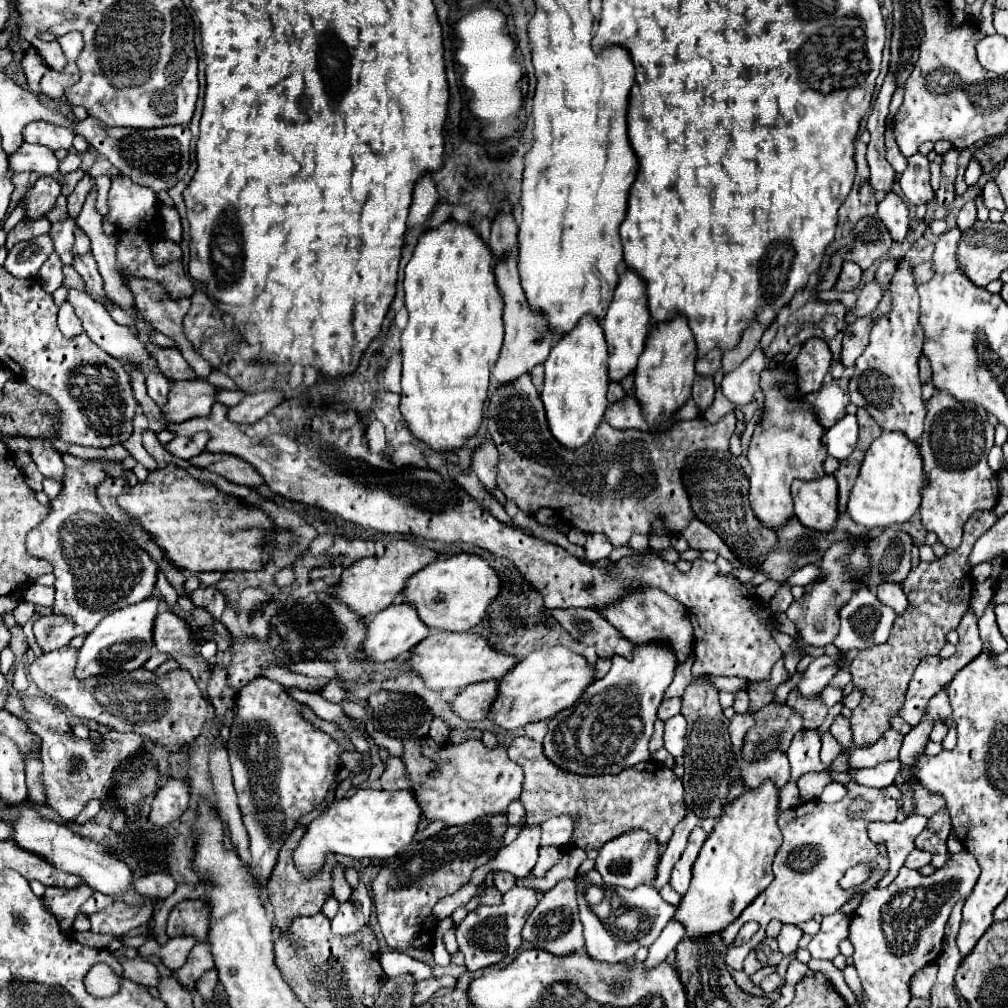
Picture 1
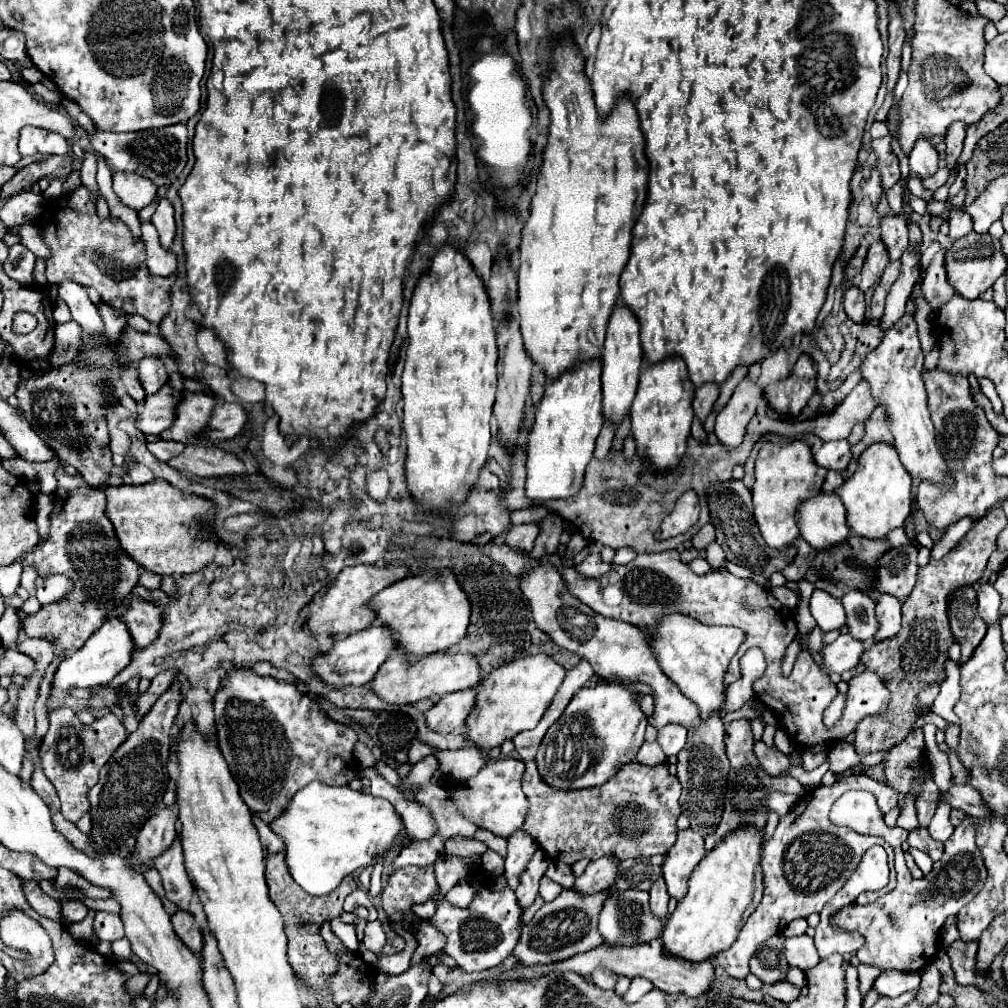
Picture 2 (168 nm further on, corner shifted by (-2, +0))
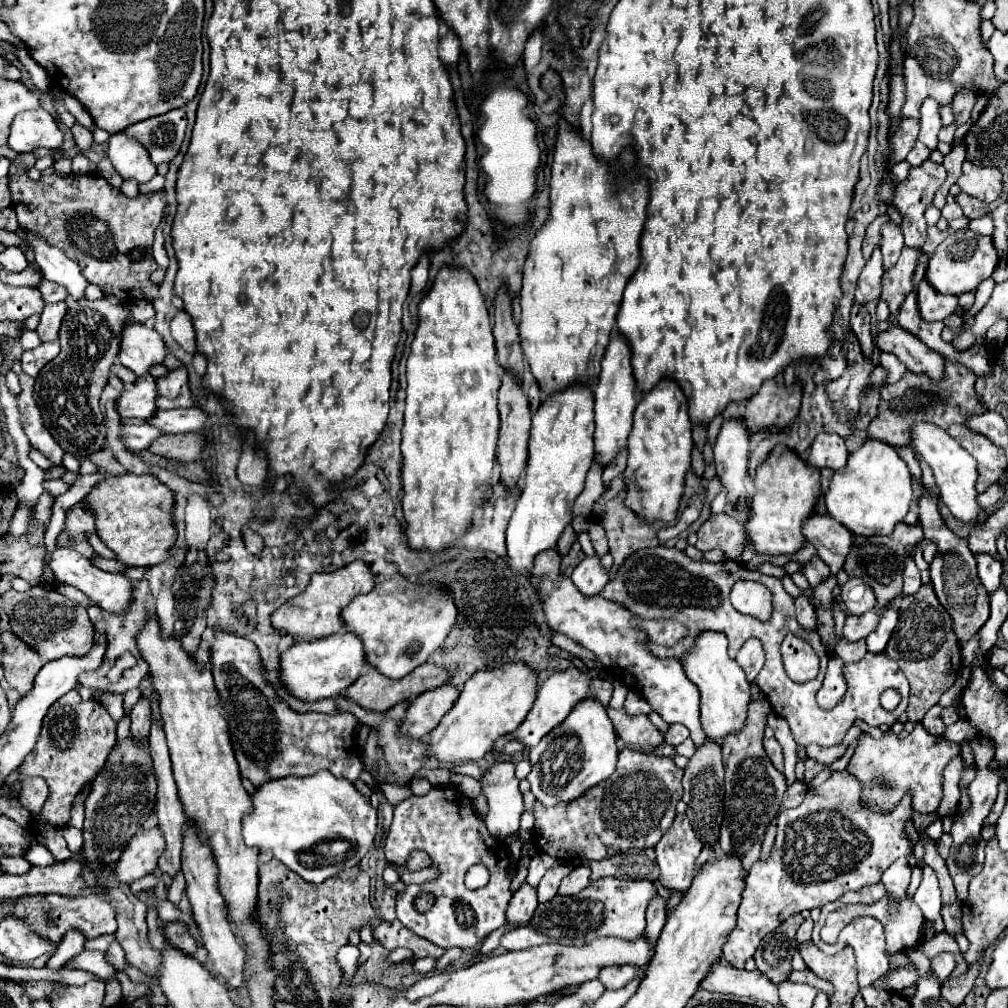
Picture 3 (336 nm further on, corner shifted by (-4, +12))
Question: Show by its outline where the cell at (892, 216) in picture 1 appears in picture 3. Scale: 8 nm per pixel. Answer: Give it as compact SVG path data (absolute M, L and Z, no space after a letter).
M892 221L886 223L882 227L882 243L880 243L880 251L882 251L882 259L884 259L884 271L894 267L894 263L900 257L902 247L904 247L904 237L902 237L900 227L894 225Z

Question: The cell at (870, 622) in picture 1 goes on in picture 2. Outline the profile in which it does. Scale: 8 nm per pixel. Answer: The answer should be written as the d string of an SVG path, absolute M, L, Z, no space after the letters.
M846 591L842 597L842 605L846 609L846 627L848 633L864 643L870 643L874 633L878 633L878 617L874 613L876 603L864 591Z

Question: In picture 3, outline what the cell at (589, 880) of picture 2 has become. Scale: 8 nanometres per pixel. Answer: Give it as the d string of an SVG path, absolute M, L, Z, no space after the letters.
M576 867L570 875L566 875L562 879L562 885L558 887L558 895L580 893L582 889L586 889L586 885L590 885L588 877L590 877L590 869L588 867Z

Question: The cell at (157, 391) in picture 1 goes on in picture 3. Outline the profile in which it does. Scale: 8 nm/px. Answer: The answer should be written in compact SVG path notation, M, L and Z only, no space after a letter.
M128 319L122 331L118 361L136 375L144 375L150 365L162 363L164 357L166 345L162 337L154 329Z

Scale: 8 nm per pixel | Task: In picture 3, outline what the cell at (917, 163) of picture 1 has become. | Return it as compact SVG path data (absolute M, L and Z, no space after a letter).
M926 97L926 101L922 103L922 109L920 109L920 135L918 135L918 139L926 147L938 145L938 131L942 129L938 109L940 109L940 105L932 97Z

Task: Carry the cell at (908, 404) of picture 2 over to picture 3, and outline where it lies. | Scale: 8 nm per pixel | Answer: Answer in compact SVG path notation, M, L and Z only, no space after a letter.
M932 423L914 425L910 447L912 447L912 451L920 453L922 459L932 467L936 485L940 489L940 501L950 509L950 513L962 523L972 523L972 525L980 523L984 511L976 501L978 491L974 485L978 479L978 467L976 467L974 457L970 457L970 453L966 453L966 449L962 449L958 445L958 441L954 441L944 429L938 429Z

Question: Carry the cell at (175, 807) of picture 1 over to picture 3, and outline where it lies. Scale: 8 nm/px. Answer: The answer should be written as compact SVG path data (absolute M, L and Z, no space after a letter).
M158 827L138 833L128 843L122 857L116 863L118 881L122 881L124 885L130 885L132 881L152 873L156 869L156 863L162 851L164 851L164 837Z

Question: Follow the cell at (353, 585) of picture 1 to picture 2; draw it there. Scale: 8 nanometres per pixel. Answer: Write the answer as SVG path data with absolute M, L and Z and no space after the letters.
M356 565L356 567L344 567L340 575L334 581L328 581L322 591L318 591L312 599L312 609L306 617L306 625L314 635L330 633L330 635L350 635L360 629L366 629L374 623L376 615L368 609L368 601L380 593L384 587L404 579L410 573L406 565Z

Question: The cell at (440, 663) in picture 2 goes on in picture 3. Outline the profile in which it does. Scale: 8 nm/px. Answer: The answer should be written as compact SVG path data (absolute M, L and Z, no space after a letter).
M432 663L420 665L418 669L414 669L412 673L408 673L406 677L402 677L402 679L398 679L398 681L392 681L392 679L380 675L376 669L366 667L366 669L362 671L362 675L354 681L354 685L350 685L350 687L344 691L344 697L346 697L348 701L360 705L360 707L366 709L366 711L386 711L386 709L394 707L394 705L400 703L400 701L412 699L412 697L416 697L416 695L420 695L420 693L424 693L424 691L430 691L430 689L436 689L436 687L444 685L446 679L448 679L448 673L446 673L444 669L432 665Z

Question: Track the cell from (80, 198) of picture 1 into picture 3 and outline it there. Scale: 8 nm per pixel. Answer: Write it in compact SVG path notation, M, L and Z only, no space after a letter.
M16 173L8 181L18 223L62 249L80 265L86 281L98 285L104 295L122 301L124 295L148 301L158 295L158 287L150 283L150 273L158 267L152 259L152 243L166 207L160 193L138 193L136 199L130 199L98 173L52 173L38 181L32 181L26 173Z

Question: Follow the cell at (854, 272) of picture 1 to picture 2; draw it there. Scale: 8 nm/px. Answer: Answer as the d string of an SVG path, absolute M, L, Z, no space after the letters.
M856 285L846 289L846 293L844 293L844 311L846 311L846 315L854 323L864 323L864 309L866 309L864 293L860 293L860 289Z

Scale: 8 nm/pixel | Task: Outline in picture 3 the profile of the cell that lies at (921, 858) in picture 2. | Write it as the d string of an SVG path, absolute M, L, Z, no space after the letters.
M922 865L922 871L924 871L924 877L922 877L922 883L914 895L914 901L920 905L924 917L934 923L936 933L940 933L940 931L944 931L944 923L942 923L942 915L940 915L942 899L940 899L938 877L936 877L934 869L928 865Z

